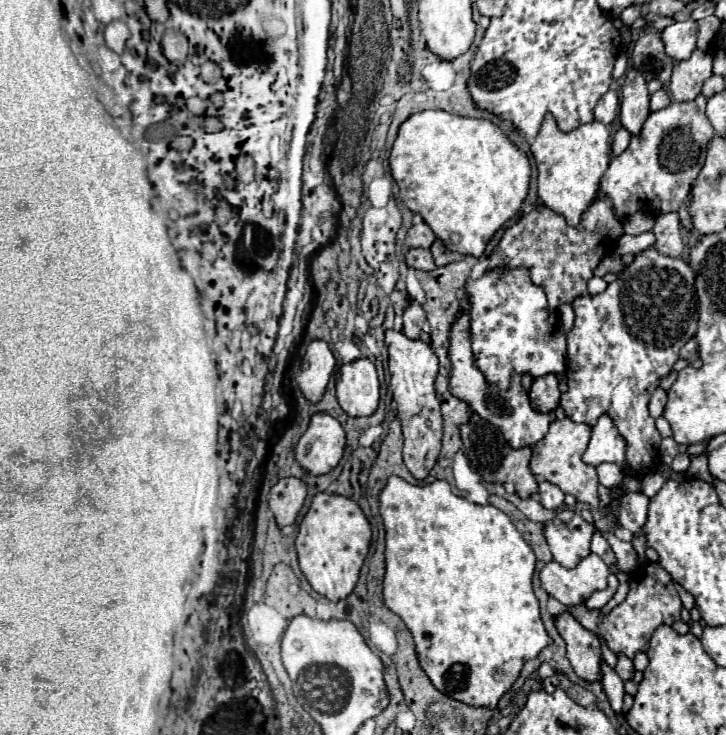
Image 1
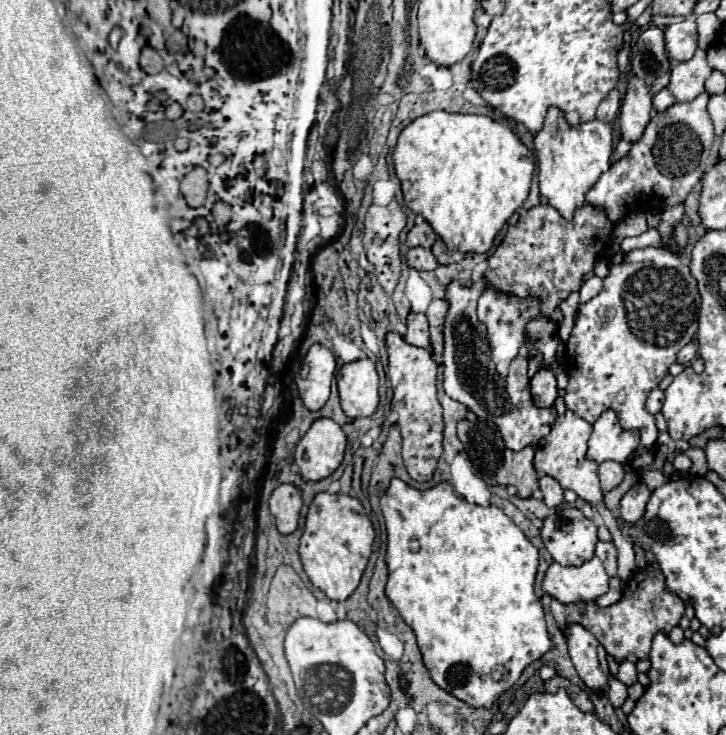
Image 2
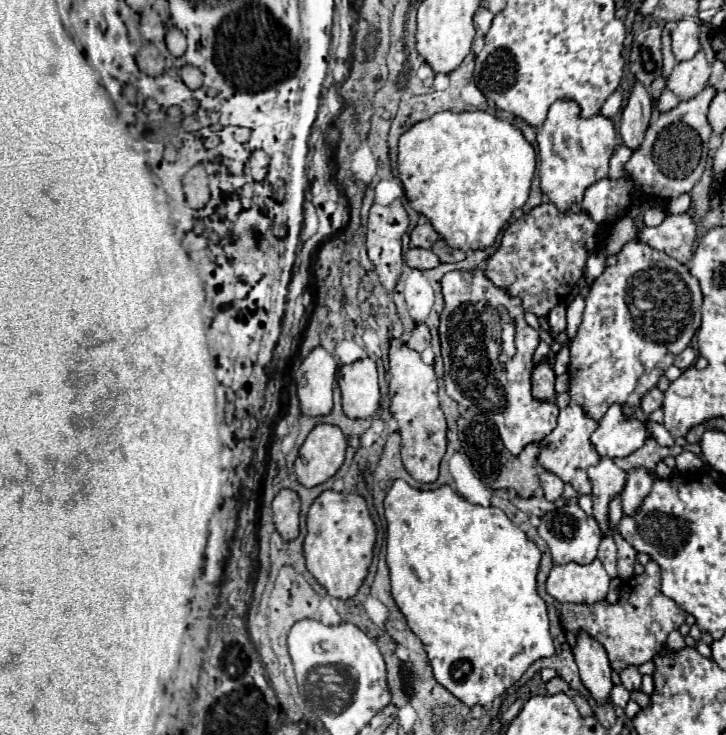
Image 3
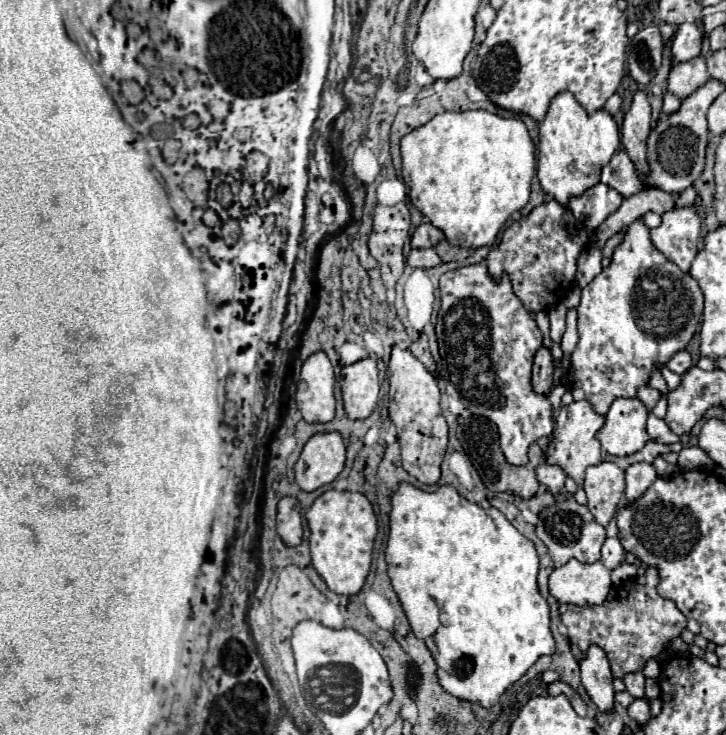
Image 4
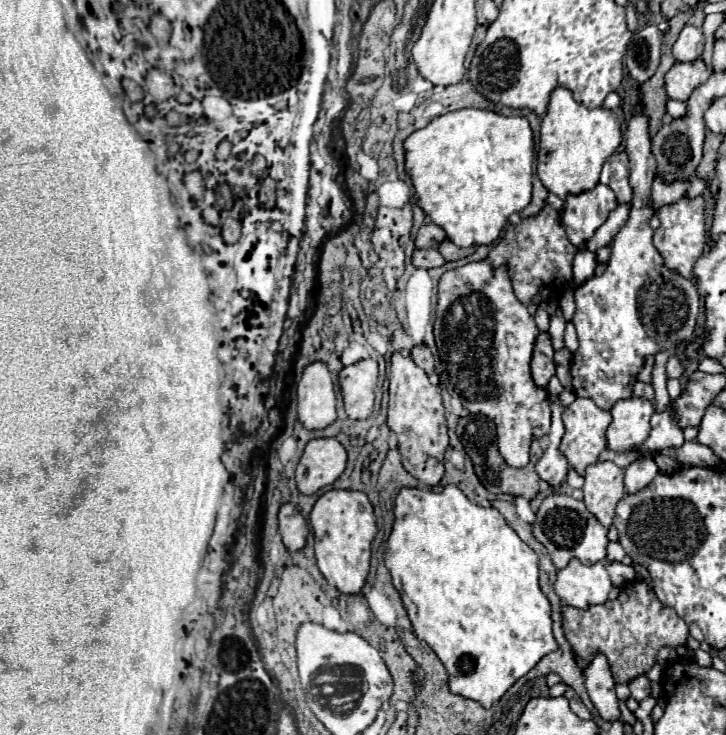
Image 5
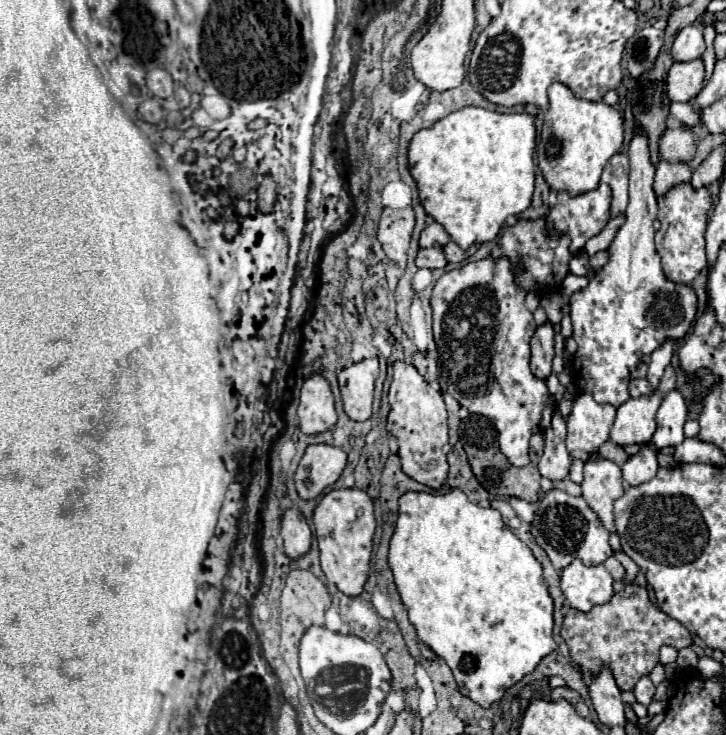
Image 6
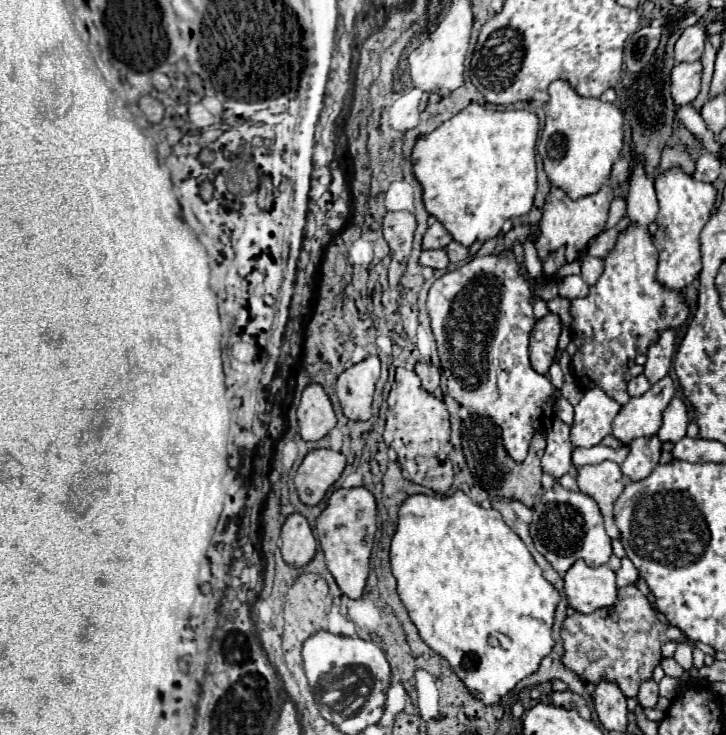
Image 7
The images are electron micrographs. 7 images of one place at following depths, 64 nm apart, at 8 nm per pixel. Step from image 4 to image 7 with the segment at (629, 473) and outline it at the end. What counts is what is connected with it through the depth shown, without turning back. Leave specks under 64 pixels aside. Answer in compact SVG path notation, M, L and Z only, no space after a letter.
M656 436L636 438L630 444L628 458L620 464L622 474L632 482L644 480L644 476L650 476L652 468L656 468L658 460L660 460L660 448L662 448L662 444Z

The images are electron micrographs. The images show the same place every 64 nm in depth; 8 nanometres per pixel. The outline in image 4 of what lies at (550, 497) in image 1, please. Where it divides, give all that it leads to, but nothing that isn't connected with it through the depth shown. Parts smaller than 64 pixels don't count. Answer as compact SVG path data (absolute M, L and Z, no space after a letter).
M544 462L542 466L536 468L536 476L538 476L538 482L548 488L550 494L560 494L564 490L566 476L558 466L550 466Z

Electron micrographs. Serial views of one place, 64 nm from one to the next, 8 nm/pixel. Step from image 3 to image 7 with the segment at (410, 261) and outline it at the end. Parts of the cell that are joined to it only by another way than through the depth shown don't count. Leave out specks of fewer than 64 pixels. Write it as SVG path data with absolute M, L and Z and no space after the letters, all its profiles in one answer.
M422 250L418 262L420 266L430 266L430 268L446 268L450 264L444 250Z

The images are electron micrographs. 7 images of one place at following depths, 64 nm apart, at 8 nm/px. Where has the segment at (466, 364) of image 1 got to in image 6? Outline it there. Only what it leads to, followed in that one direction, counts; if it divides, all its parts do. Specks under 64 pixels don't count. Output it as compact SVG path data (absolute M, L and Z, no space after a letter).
M484 258L444 272L432 292L434 338L442 362L440 376L446 382L446 390L468 412L488 416L496 424L500 452L515 467L523 467L530 462L530 438L534 432L544 432L550 426L550 416L554 412L554 398L548 392L546 382L530 372L530 338L538 326L532 312L526 308L524 298L524 290L520 290L514 282L508 258Z

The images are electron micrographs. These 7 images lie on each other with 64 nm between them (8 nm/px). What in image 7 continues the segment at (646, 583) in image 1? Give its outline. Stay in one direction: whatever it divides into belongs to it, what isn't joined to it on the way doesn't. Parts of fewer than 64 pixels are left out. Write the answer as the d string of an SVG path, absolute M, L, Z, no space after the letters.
M624 586L618 590L616 608L612 612L592 612L580 614L572 612L562 624L564 656L562 662L566 668L576 672L584 682L598 684L600 680L610 680L620 686L624 696L636 696L644 680L652 678L654 666L660 664L660 648L666 642L684 644L688 636L666 622L660 622L656 610L648 598L634 586Z

